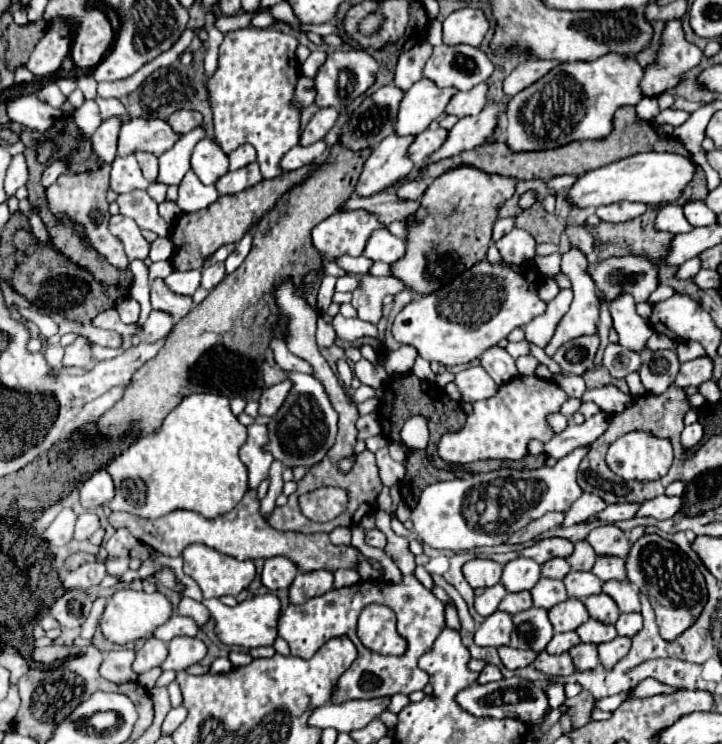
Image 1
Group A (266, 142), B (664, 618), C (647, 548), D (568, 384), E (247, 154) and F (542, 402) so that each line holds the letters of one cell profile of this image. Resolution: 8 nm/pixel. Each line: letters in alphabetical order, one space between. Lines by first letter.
A
B C
D
E
F

